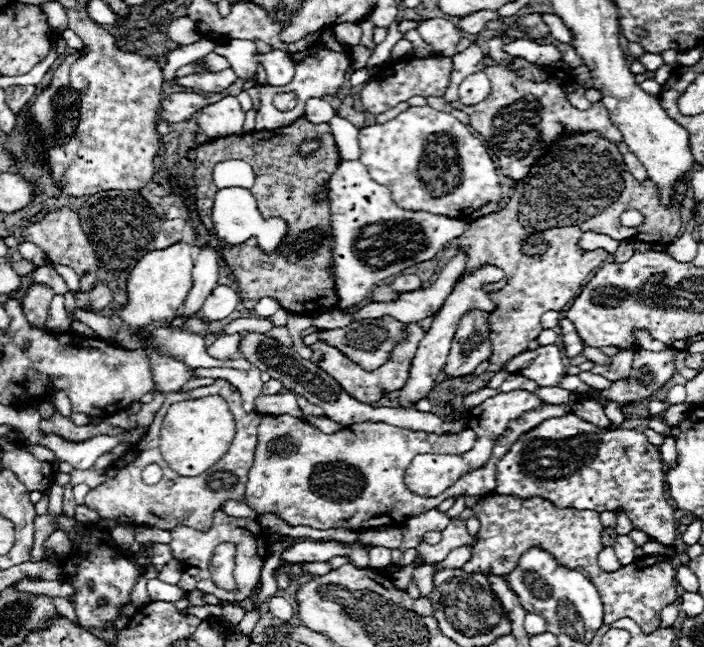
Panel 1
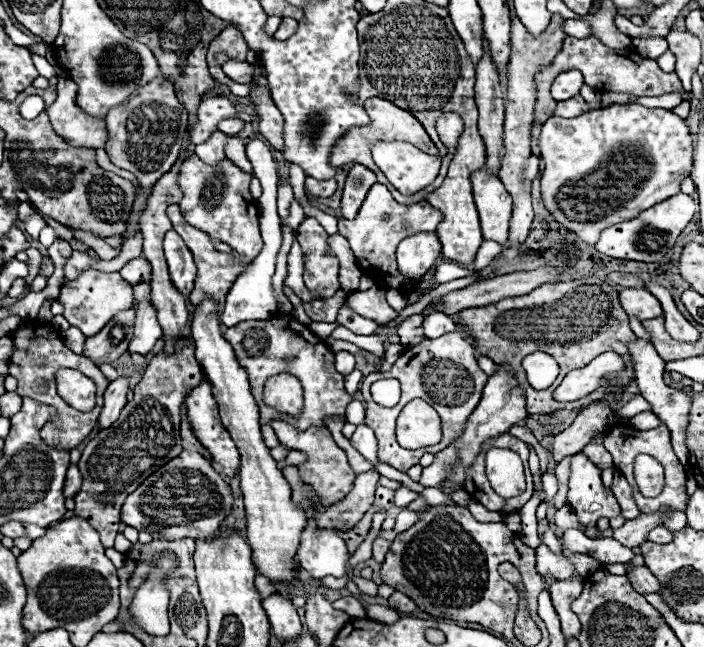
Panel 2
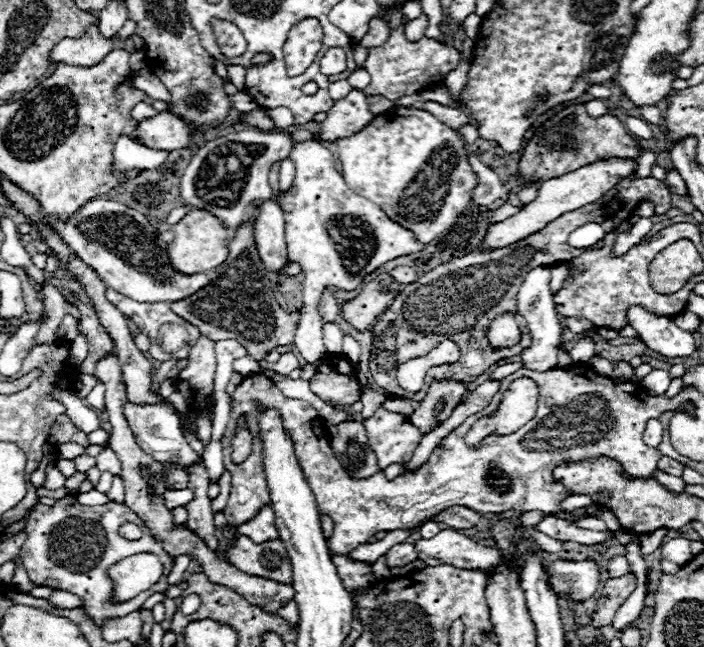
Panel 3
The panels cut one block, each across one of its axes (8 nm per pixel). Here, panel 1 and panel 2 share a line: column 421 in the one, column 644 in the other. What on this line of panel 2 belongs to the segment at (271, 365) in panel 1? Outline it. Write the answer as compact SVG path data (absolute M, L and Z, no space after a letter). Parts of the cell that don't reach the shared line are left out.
M642 412L642 414L634 416L634 418L630 418L630 424L634 428L638 428L638 430L652 430L652 428L660 426L660 420L652 412Z

